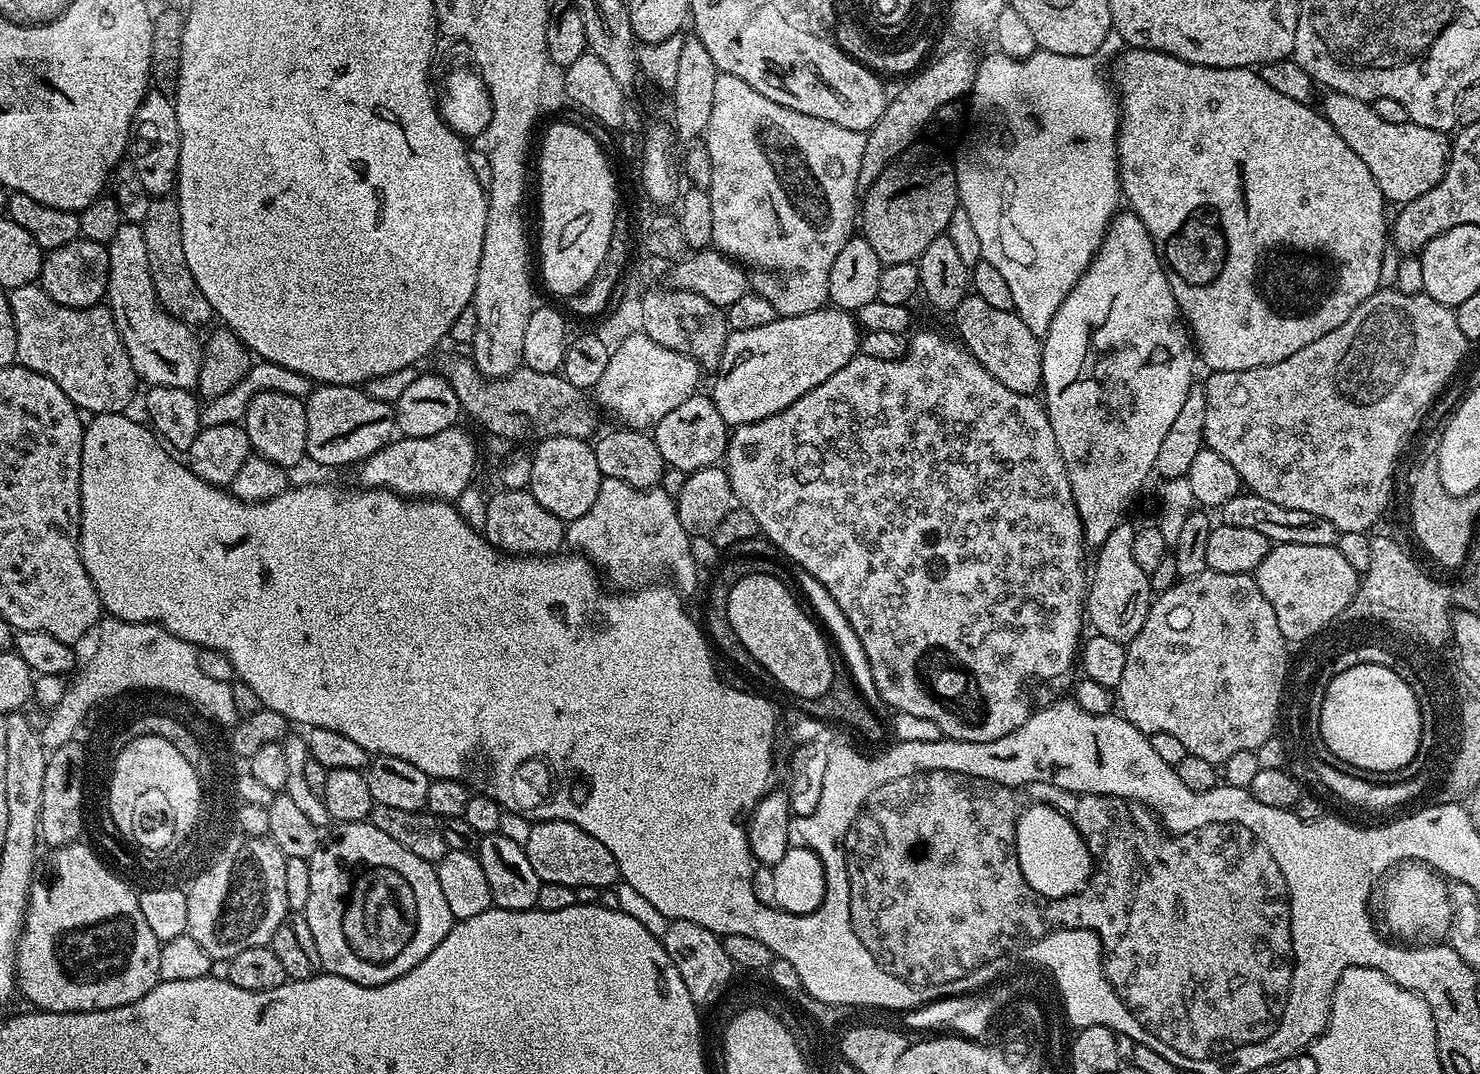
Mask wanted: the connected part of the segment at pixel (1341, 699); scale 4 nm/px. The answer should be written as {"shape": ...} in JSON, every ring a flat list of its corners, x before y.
{"shape":[[1366,664,1343,670,1329,682,1321,704,1320,738,1324,740,1325,749,1332,751,1341,761,1336,760,1349,769,1360,770,1358,768,1364,764,1368,774,1376,774,1380,768,1394,768,1394,762,1408,760,1408,744,1416,744,1416,717,1420,715,1420,709,1410,695,1411,689,1386,666]]}

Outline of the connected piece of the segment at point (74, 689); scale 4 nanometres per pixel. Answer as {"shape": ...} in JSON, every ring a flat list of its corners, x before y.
{"shape":[[115,618,101,619,94,629,95,636,96,645,92,648,88,665,79,669,80,677,65,687,64,697,51,709,52,728,58,735,74,731,86,719,88,704,109,693,129,688,129,685,155,685,184,693,189,699,197,701,196,707,203,707,217,717,215,725,232,726,237,723,232,684,214,682,214,678,207,676,198,666,196,645,170,634,160,624,139,624]]}

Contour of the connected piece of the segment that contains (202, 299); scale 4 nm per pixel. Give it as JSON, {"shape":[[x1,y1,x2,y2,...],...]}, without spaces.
{"shape":[[156,198,151,201,148,216,142,223,144,229,144,237,146,238,146,258,150,258,150,278,152,279,152,291,159,302,161,308,164,308,175,320,181,320,182,323,188,325,189,328,199,329,199,324,204,324,208,319,213,319,212,301,206,298,206,294,202,290,198,290,198,282,194,282,194,274,190,274,190,266,186,264,186,252,182,250,182,226,180,225,180,206,175,199,172,198]]}

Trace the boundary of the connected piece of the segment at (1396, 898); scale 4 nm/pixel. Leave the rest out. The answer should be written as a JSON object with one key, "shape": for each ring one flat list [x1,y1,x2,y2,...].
{"shape":[[1405,862,1394,868,1381,883,1382,916,1395,939,1408,944,1437,943,1445,939,1454,911,1447,881,1435,869,1419,862]]}

